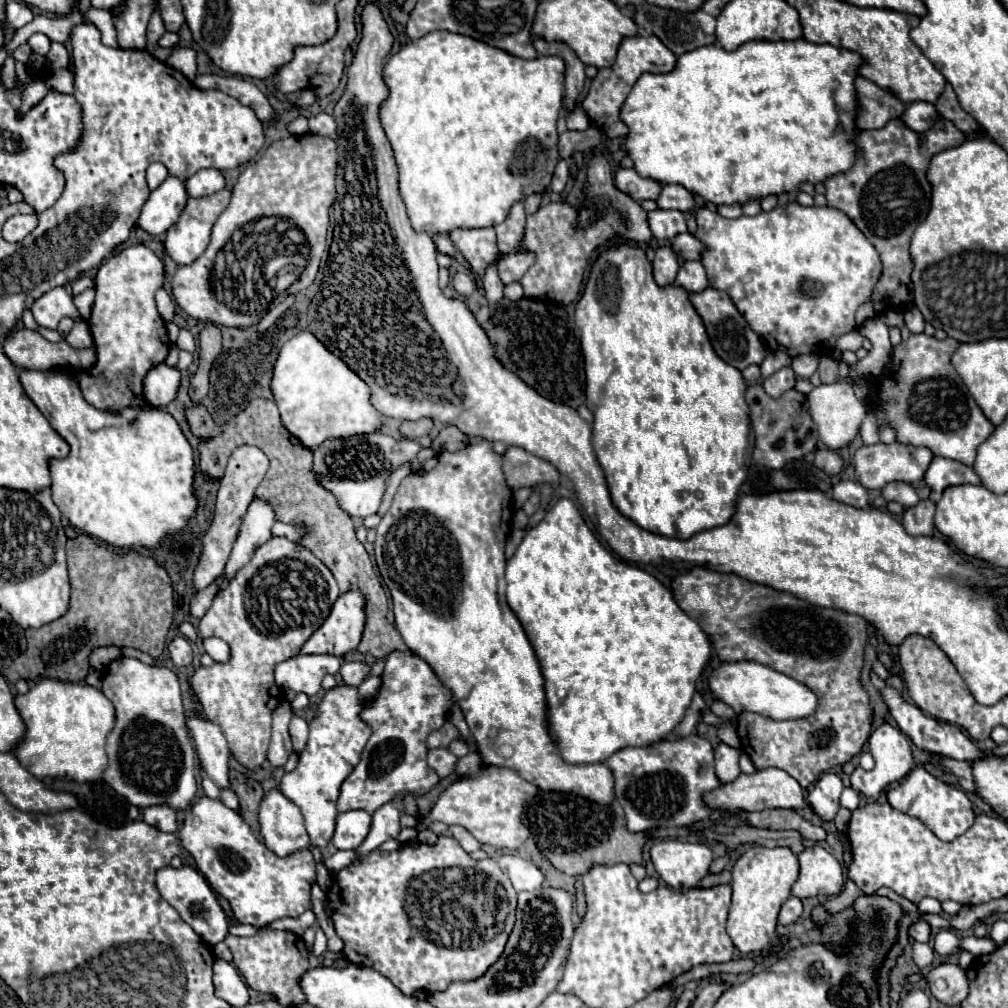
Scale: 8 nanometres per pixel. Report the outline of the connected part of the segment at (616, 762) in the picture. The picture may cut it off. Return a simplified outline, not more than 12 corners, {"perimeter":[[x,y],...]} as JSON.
{"perimeter":[[698,734],[626,746],[606,764],[630,832],[718,822]]}

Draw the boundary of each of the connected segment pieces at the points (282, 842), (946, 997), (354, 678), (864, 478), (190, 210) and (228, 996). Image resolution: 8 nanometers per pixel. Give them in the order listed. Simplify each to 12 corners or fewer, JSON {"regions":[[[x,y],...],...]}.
{"regions":[[[278,790],[260,804],[260,834],[276,856],[310,848],[298,806]],[[948,962],[926,974],[930,992],[948,1006],[970,990],[966,970]],[[344,662],[344,684],[360,686],[370,674],[366,662]],[[892,442],[862,446],[854,474],[864,488],[924,478],[934,454]],[[224,188],[190,198],[164,248],[176,264],[192,264],[228,206]],[[214,964],[216,996],[230,1006],[246,1006],[248,986],[234,964]]]}

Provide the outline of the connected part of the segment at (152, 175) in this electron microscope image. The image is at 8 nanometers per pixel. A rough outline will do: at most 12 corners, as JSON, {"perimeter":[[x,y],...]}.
{"perimeter":[[152,164],[146,170],[148,188],[154,190],[168,176],[164,164]]}

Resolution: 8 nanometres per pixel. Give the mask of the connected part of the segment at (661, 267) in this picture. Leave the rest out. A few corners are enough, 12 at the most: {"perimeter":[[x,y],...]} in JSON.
{"perimeter":[[670,246],[656,248],[654,278],[674,282],[678,260]]}

